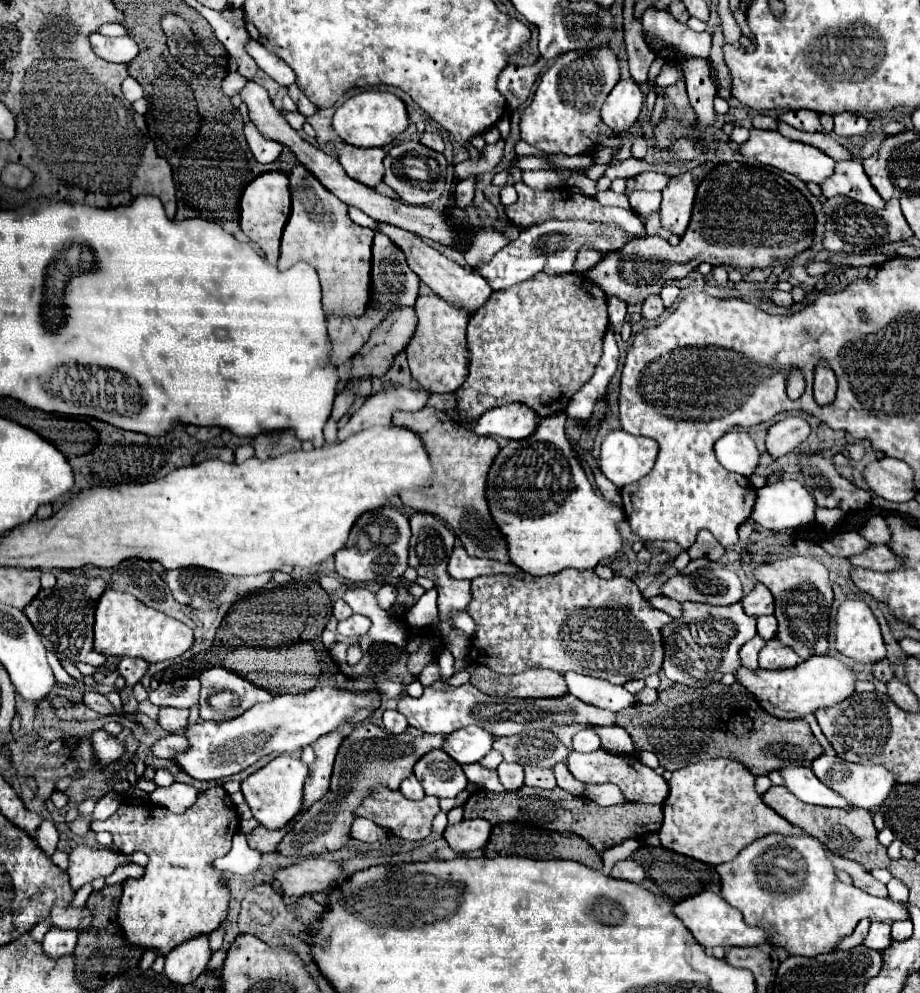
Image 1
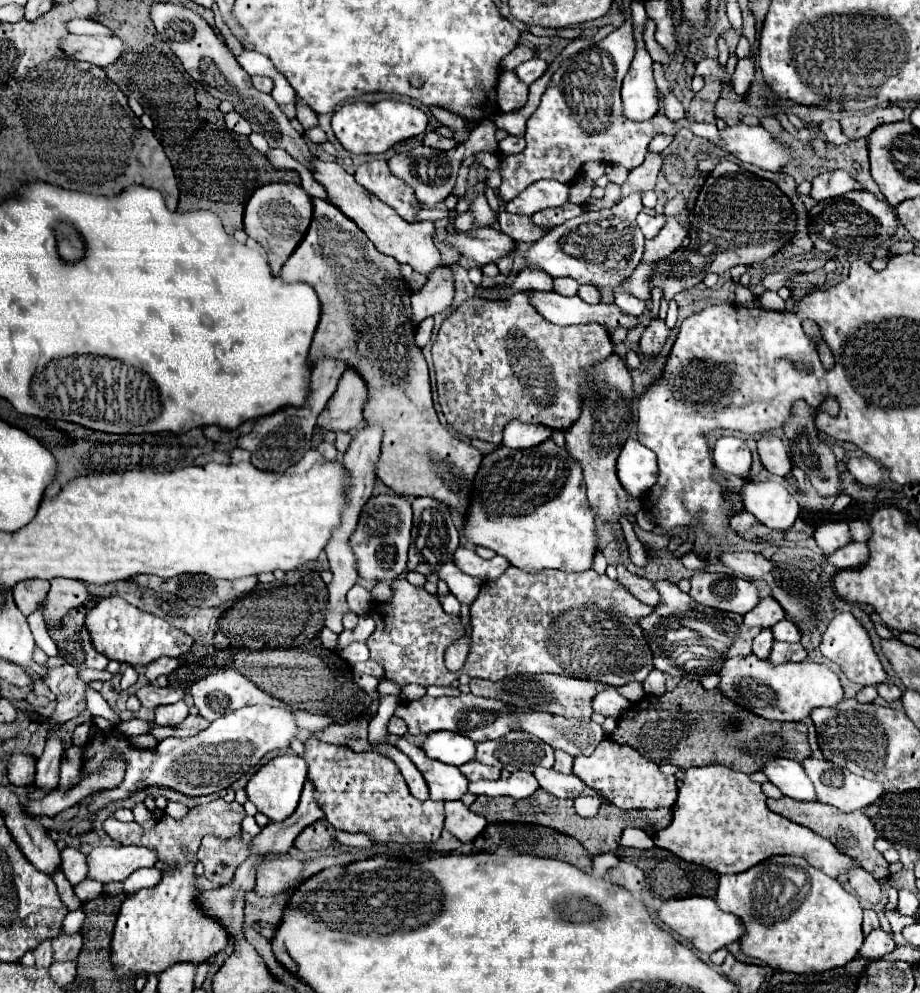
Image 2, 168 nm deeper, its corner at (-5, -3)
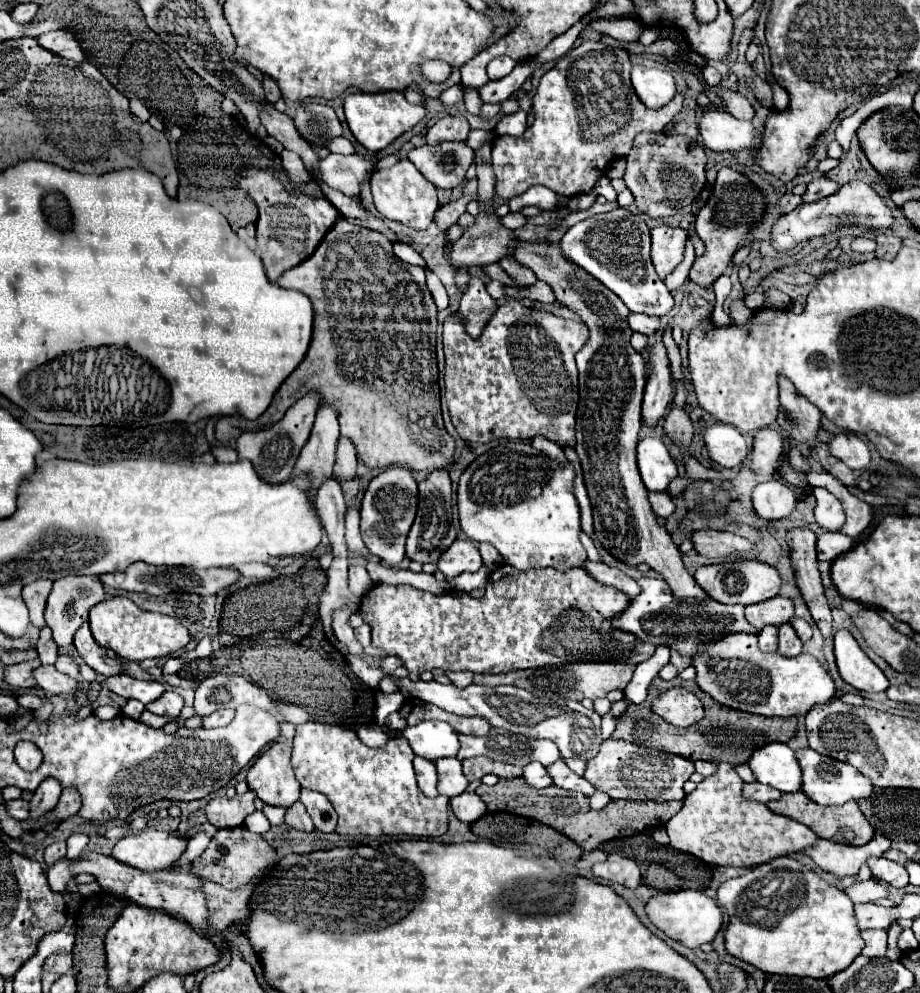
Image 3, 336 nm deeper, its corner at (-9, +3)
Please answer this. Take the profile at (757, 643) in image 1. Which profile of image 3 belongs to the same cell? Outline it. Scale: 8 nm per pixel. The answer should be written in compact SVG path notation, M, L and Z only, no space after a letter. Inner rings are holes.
M766 626L762 632L758 632L758 640L760 640L762 652L776 652L778 650L778 628Z

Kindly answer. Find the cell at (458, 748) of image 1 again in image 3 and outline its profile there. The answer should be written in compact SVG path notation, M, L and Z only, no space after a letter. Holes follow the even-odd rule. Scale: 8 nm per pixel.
M426 720L416 726L408 726L402 730L402 736L410 742L416 756L430 762L456 756L460 748L458 732L452 730L448 722L440 720Z

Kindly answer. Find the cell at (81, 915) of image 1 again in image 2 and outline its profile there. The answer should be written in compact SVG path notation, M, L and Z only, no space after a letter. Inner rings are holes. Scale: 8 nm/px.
M60 930L56 938L52 938L52 948L54 948L54 960L76 960L78 952L82 948L82 932L76 934L66 934Z

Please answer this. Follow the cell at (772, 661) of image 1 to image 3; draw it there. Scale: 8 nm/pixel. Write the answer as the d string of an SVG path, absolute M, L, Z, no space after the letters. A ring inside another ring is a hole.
M786 622L778 630L780 630L780 646L778 646L778 652L782 656L798 656L802 652L802 642L796 636L794 628Z

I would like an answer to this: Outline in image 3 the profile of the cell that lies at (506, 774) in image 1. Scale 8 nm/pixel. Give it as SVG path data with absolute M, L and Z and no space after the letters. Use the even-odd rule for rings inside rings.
M530 762L528 766L524 766L524 780L532 786L532 788L548 788L552 786L552 778L546 772L546 768L540 762Z

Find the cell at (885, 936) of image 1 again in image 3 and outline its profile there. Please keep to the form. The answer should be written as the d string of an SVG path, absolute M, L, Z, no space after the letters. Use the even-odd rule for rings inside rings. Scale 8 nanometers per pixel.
M862 930L860 932L864 940L862 954L868 958L880 958L886 954L886 932L884 930Z

